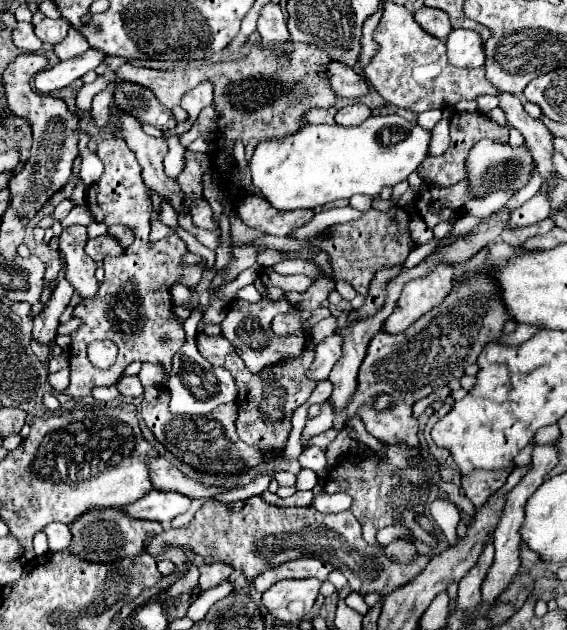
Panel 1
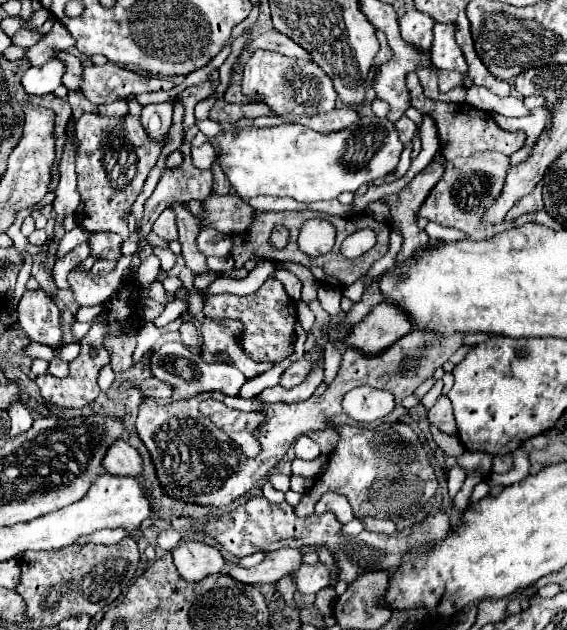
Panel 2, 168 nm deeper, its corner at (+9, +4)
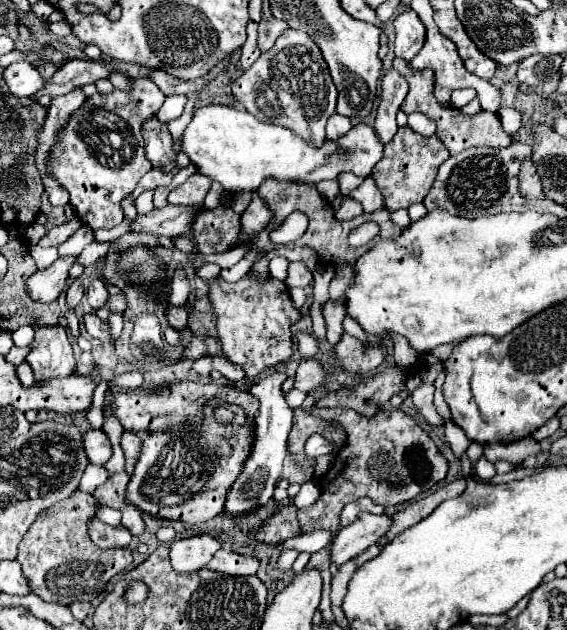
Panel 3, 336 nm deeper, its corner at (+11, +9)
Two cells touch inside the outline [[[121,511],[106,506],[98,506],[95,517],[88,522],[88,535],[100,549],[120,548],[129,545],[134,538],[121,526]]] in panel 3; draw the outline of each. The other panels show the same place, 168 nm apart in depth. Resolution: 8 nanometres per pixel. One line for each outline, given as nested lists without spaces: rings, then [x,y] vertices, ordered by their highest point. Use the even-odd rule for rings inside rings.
[[[98,506],[98,511],[95,517],[99,519],[104,525],[110,525],[112,528],[121,526],[121,511],[106,506]]]
[[[97,517],[88,522],[88,535],[100,549],[127,548],[134,538],[124,526],[112,528],[110,525],[104,525]]]

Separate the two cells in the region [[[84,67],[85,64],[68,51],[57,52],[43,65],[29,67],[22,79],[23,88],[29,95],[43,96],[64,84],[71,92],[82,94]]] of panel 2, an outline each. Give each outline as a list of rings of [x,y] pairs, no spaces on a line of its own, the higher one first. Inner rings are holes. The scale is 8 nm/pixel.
[[[57,52],[54,54],[56,59],[60,59],[66,67],[66,72],[63,76],[63,84],[67,86],[71,92],[77,92],[77,94],[82,94],[82,82],[83,82],[83,72],[85,64],[82,63],[76,56],[71,56],[71,54],[66,52]]]
[[[56,57],[51,58],[41,66],[29,67],[22,79],[23,88],[29,95],[50,94],[63,84],[65,72],[66,67],[64,67],[63,61]]]

